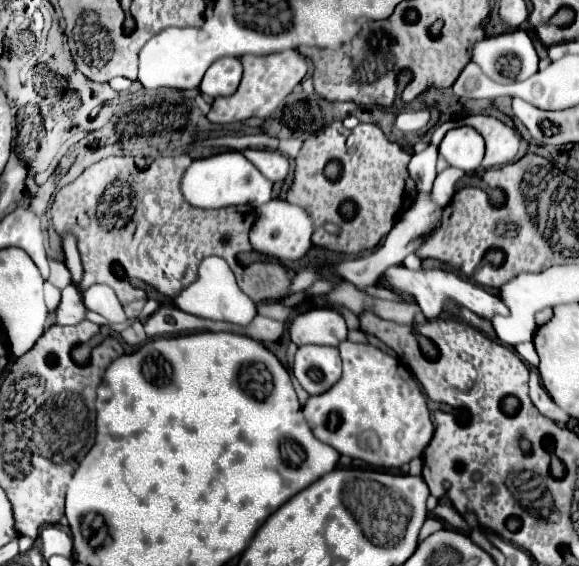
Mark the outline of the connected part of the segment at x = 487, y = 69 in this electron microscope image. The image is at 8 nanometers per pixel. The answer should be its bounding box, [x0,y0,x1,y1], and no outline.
[471,30,539,84]

